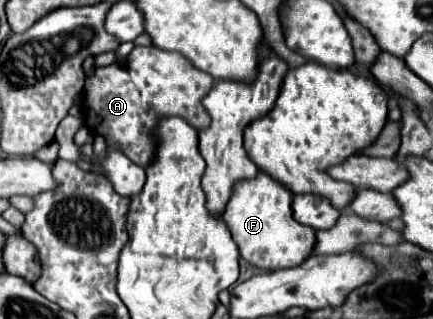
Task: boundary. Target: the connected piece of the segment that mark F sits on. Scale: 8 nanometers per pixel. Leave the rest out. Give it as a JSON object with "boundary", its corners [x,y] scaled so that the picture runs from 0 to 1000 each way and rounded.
{"boundary":[[[598,533],[589,558],[552,564],[538,583],[538,608],[520,652],[520,696],[552,771],[557,803],[612,846],[649,846],[695,828],[727,765],[727,721],[691,702],[672,658],[677,608],[644,564],[626,558],[617,539]]]}

